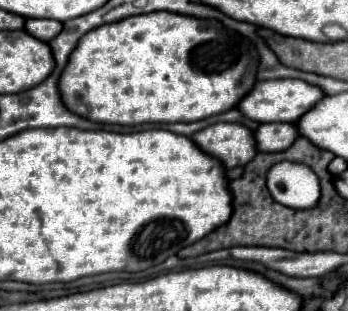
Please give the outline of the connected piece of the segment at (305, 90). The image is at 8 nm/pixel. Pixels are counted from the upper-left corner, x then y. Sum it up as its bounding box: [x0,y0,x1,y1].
[237,79,323,123]

